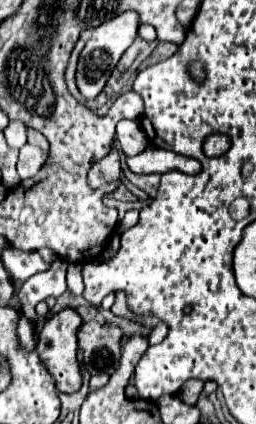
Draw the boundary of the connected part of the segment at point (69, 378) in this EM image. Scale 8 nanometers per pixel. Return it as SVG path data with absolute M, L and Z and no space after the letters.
M64 308L46 320L46 324L38 336L36 350L38 350L44 366L48 368L48 372L54 376L58 392L64 392L64 394L78 392L82 386L82 372L80 372L80 366L76 360L76 350L78 350L76 332L78 332L80 324L82 324L82 316L74 308Z

